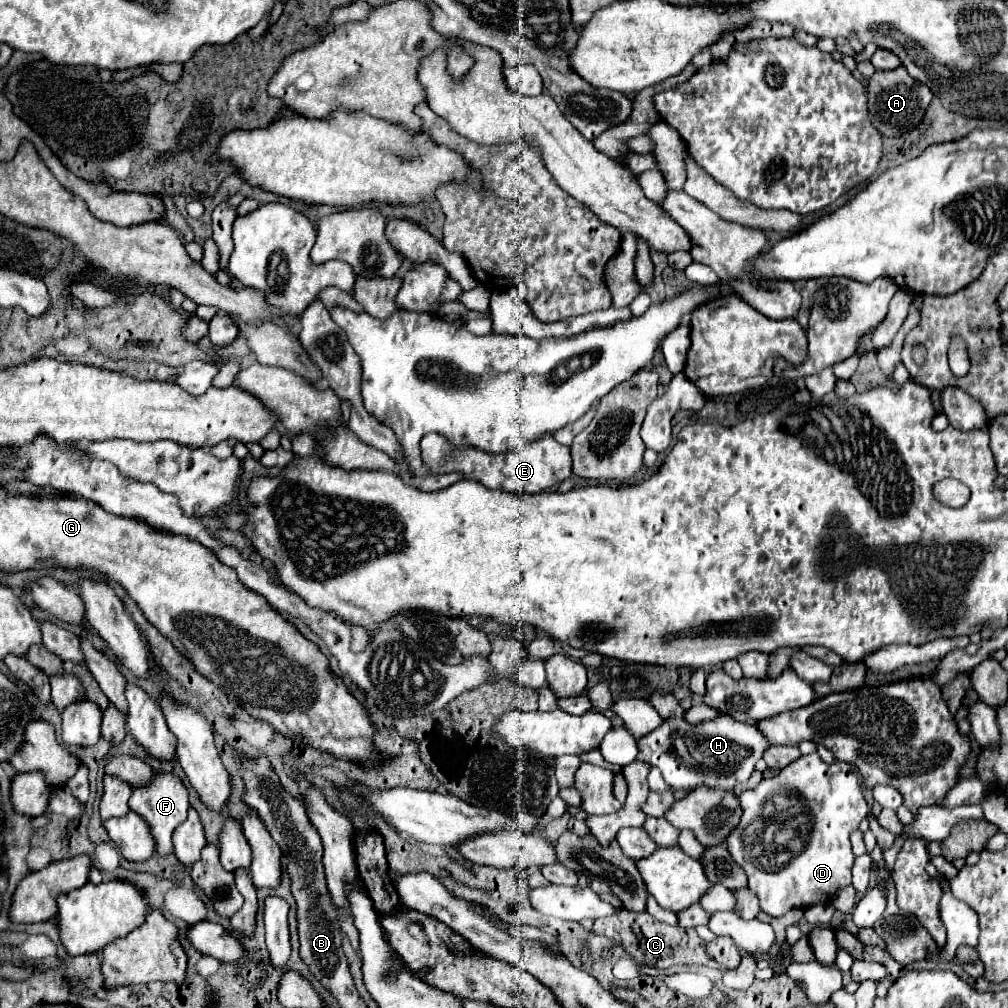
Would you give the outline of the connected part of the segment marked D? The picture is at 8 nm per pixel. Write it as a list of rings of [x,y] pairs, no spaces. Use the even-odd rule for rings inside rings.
[[[818,752],[808,754],[808,756],[800,756],[798,760],[794,760],[792,764],[788,764],[784,770],[780,770],[780,774],[764,778],[756,788],[746,790],[738,796],[740,806],[742,806],[742,816],[740,816],[740,824],[732,831],[726,840],[726,846],[732,854],[732,858],[744,868],[746,876],[748,876],[748,888],[758,896],[760,900],[760,908],[764,912],[768,912],[770,916],[784,916],[788,910],[792,908],[808,908],[814,904],[826,904],[828,900],[832,900],[832,896],[848,886],[852,882],[852,864],[854,864],[854,854],[852,854],[852,846],[850,846],[850,832],[854,828],[858,828],[860,820],[866,818],[868,814],[868,804],[864,798],[864,790],[862,790],[862,782],[858,772],[844,762],[834,762],[834,764],[826,764]],[[790,786],[796,786],[798,792],[804,796],[804,800],[808,802],[808,808],[804,808],[802,802],[802,810],[800,814],[796,814],[796,826],[790,824],[788,830],[780,830],[780,826],[776,828],[764,828],[764,834],[760,836],[760,842],[756,842],[754,846],[746,846],[744,844],[744,834],[742,828],[744,824],[750,824],[752,820],[760,818],[762,812],[762,804],[766,802],[768,796],[776,794],[776,792],[790,792]]]

